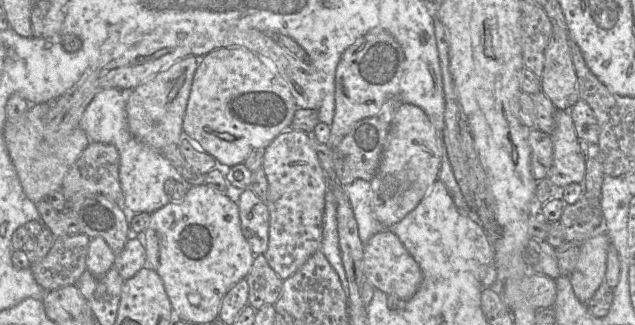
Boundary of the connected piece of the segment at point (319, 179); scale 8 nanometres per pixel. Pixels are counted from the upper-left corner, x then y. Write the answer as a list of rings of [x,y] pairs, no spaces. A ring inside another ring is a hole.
[[[288,129],[265,149],[263,170],[268,181],[269,242],[265,258],[284,281],[320,250],[325,195],[329,181],[311,147],[311,134]]]

